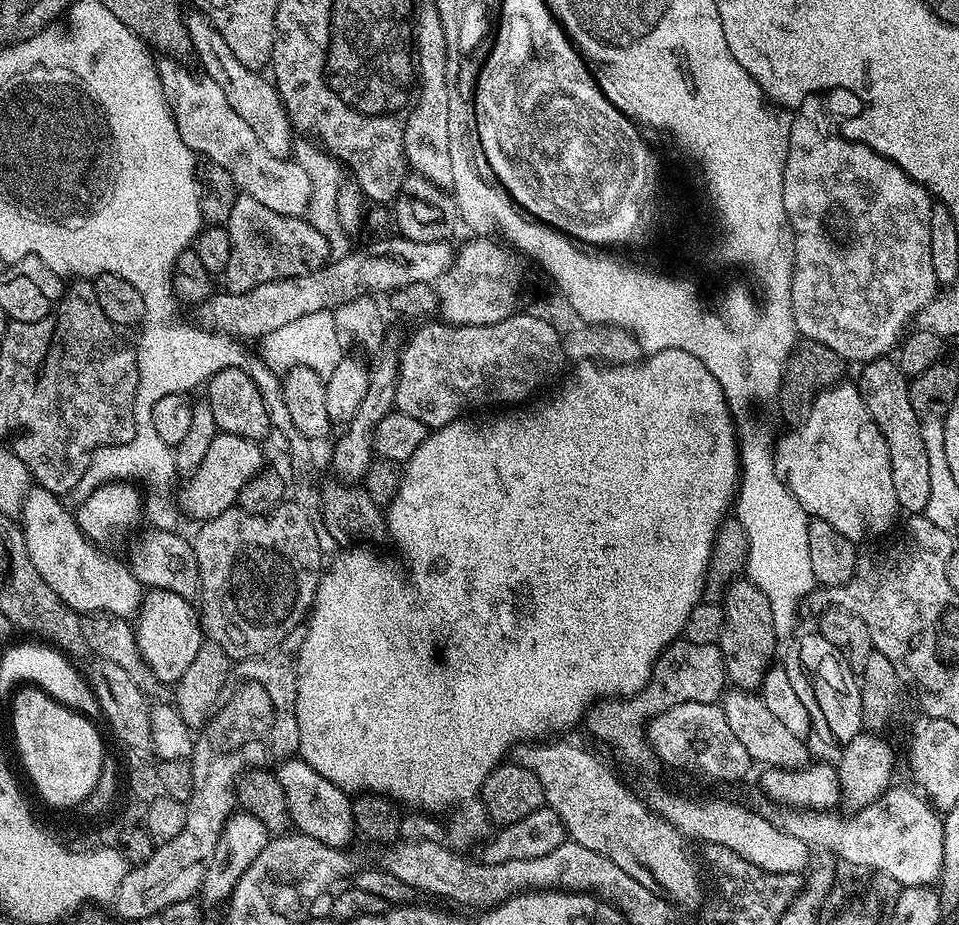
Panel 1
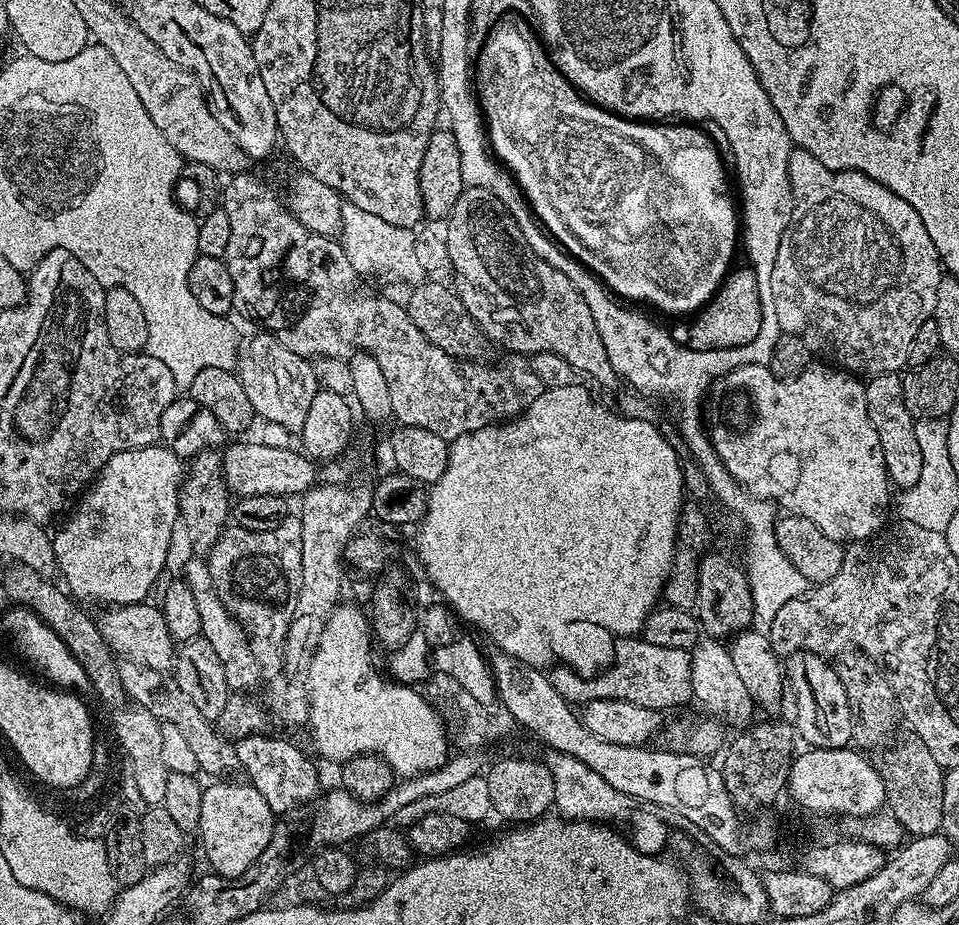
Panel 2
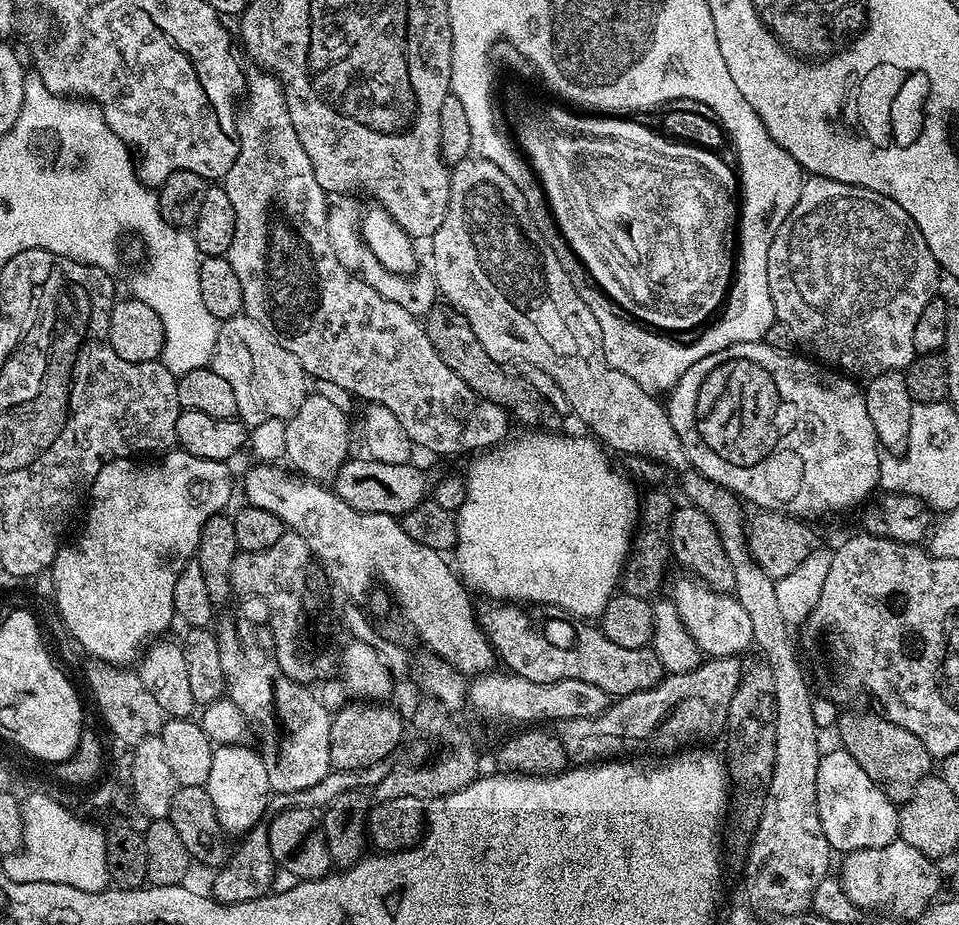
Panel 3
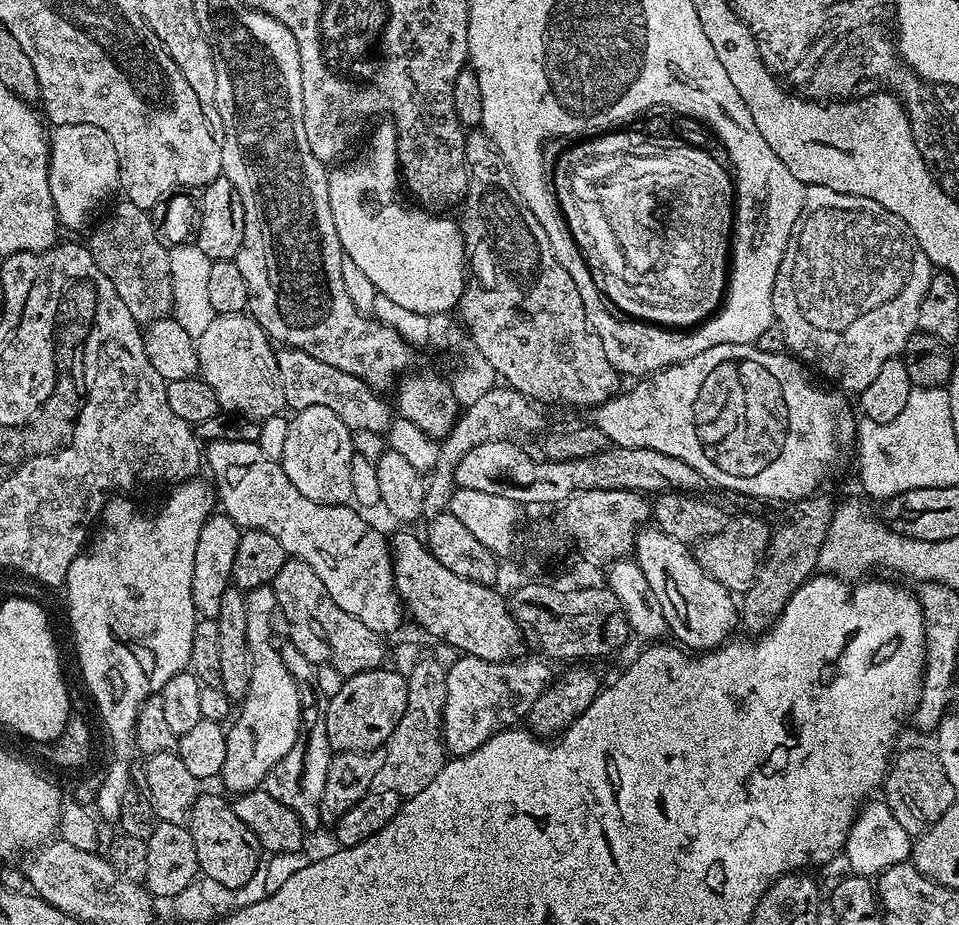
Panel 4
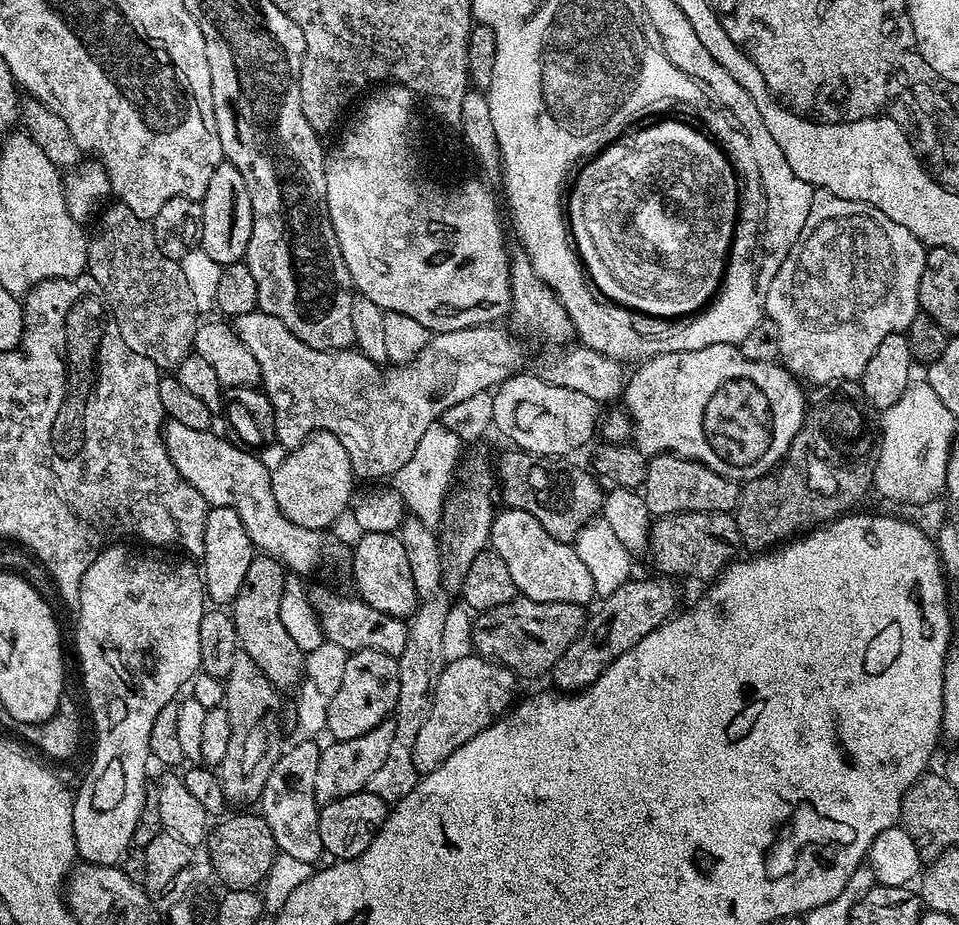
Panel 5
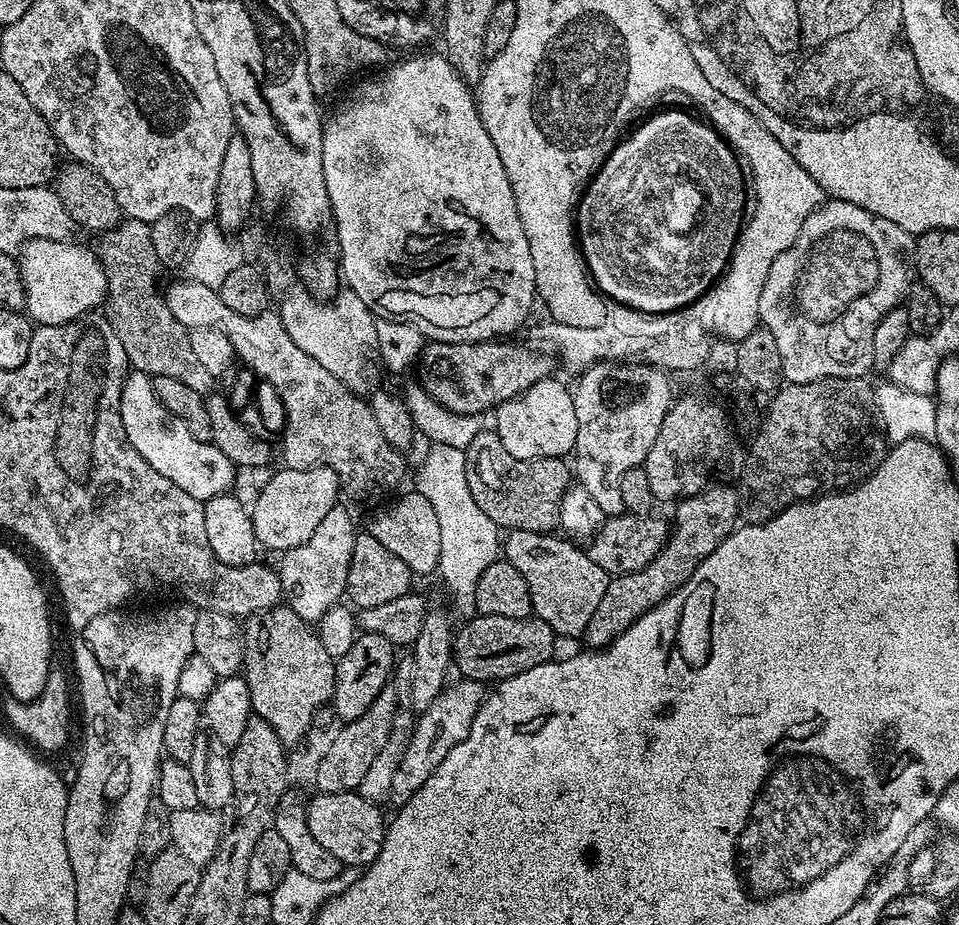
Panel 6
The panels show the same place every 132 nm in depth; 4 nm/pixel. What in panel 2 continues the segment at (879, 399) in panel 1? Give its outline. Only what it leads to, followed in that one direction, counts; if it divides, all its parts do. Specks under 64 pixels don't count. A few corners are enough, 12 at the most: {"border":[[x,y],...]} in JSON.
{"border":[[895,372],[864,384],[889,481],[922,474],[916,421]]}

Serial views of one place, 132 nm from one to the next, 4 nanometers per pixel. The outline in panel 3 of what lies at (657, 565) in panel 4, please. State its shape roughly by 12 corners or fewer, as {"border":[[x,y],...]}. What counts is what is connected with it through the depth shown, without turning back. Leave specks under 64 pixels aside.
{"border":[[688,574],[672,584],[678,618],[705,657],[739,657],[754,626],[735,595]]}

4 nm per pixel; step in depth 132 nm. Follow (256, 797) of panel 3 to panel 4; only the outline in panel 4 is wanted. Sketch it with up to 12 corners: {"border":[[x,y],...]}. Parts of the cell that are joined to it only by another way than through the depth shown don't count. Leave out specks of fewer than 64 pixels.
{"border":[[271,585],[247,591],[252,673],[219,779],[254,791],[301,739],[300,688],[272,645]]}

